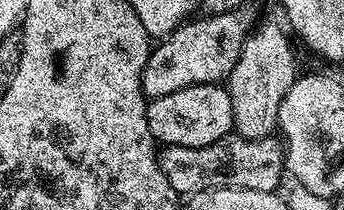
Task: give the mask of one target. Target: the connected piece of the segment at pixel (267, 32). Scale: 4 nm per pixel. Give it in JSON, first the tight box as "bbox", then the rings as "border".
{"bbox":[225,20,297,139],"border":[[[267,20],[252,27],[237,58],[237,66],[233,66],[231,75],[225,81],[227,93],[233,102],[234,131],[247,139],[265,139],[278,129],[281,102],[289,86],[293,86],[297,79],[295,52],[291,49],[292,37],[288,29],[280,24]]]}

